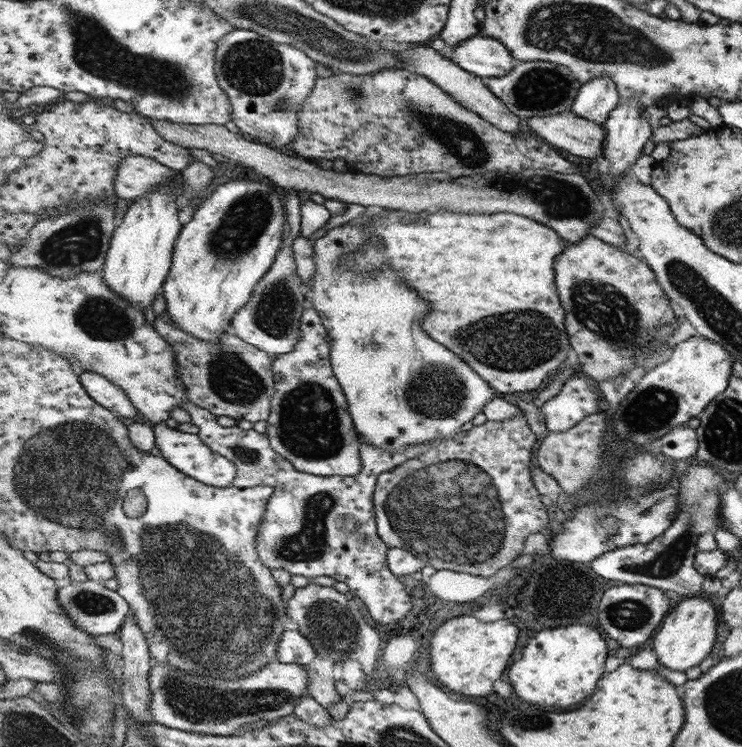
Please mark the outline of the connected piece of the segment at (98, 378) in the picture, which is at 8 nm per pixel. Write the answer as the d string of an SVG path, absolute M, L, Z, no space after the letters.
M85 372L81 381L89 393L106 408L113 410L122 418L136 418L140 416L139 408L132 402L130 395L108 377L95 373Z

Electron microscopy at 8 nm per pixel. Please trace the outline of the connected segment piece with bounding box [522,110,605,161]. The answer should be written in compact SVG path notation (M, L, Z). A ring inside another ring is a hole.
M565 111L547 116L526 117L522 120L525 129L545 138L552 146L570 155L586 159L602 159L602 143L605 142L605 128L596 122L574 116Z

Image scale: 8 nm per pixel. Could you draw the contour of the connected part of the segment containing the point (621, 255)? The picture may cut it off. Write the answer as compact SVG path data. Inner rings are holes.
M591 234L580 242L568 242L562 256L558 256L558 262L554 262L554 270L558 270L558 294L562 294L562 306L566 306L566 330L570 330L570 342L582 370L591 380L602 382L632 370L634 355L642 357L643 351L648 355L655 350L651 337L655 326L675 321L670 300L649 263Z

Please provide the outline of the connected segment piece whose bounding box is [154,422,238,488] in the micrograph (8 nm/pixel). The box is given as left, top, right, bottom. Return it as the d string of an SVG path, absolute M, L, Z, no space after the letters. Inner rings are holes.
M166 422L156 423L155 433L157 434L157 447L164 453L174 466L177 466L184 474L197 478L210 486L218 488L232 487L238 476L238 465L232 462L227 456L212 450L197 434L182 432L177 428L170 428Z

